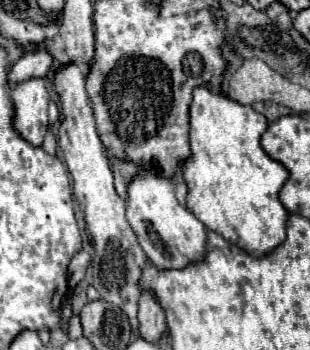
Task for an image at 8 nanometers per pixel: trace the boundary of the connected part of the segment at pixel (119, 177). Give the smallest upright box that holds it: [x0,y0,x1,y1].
[110,160,136,198]

